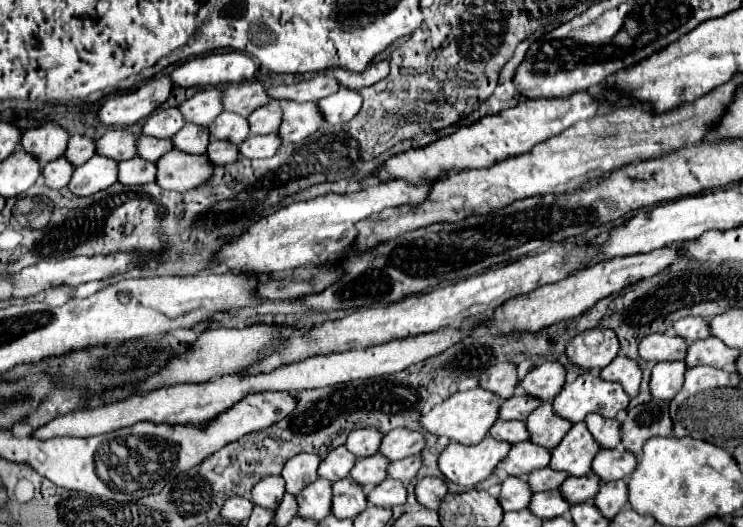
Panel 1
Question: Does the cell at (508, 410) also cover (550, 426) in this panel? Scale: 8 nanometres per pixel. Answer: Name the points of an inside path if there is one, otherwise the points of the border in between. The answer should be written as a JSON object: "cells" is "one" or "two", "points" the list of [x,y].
{"cells":"two","points":[[525,421],[526,418],[541,403]]}

